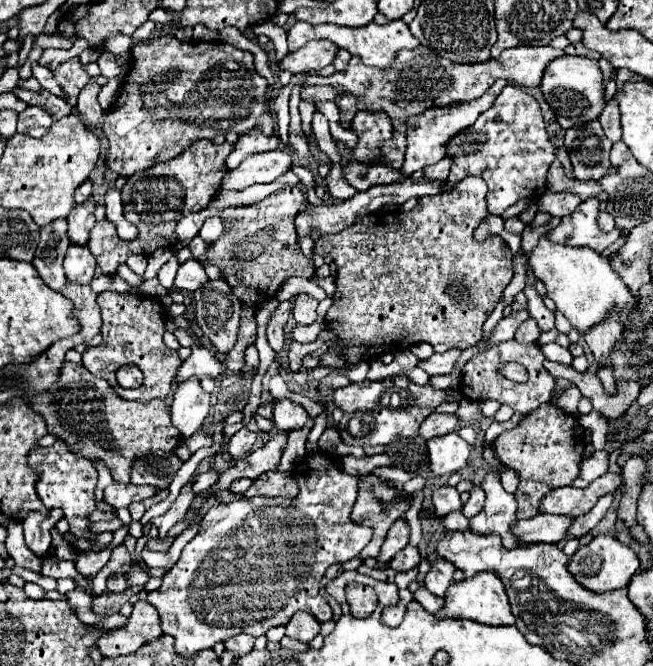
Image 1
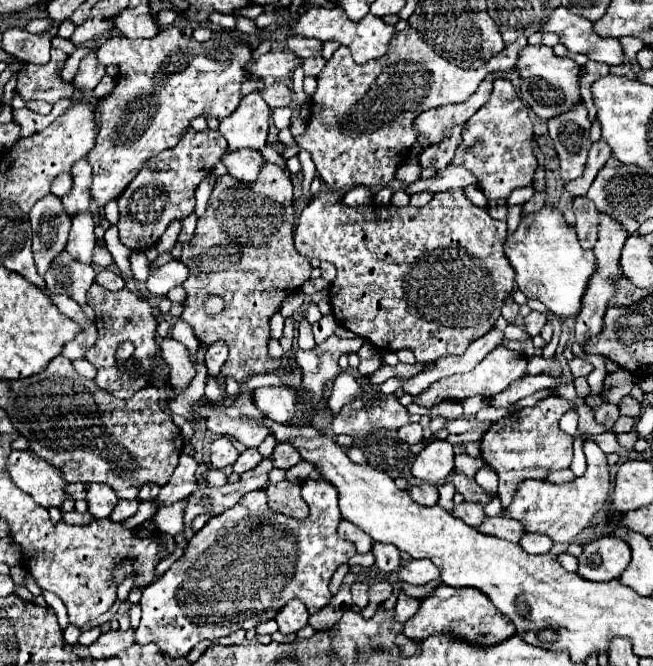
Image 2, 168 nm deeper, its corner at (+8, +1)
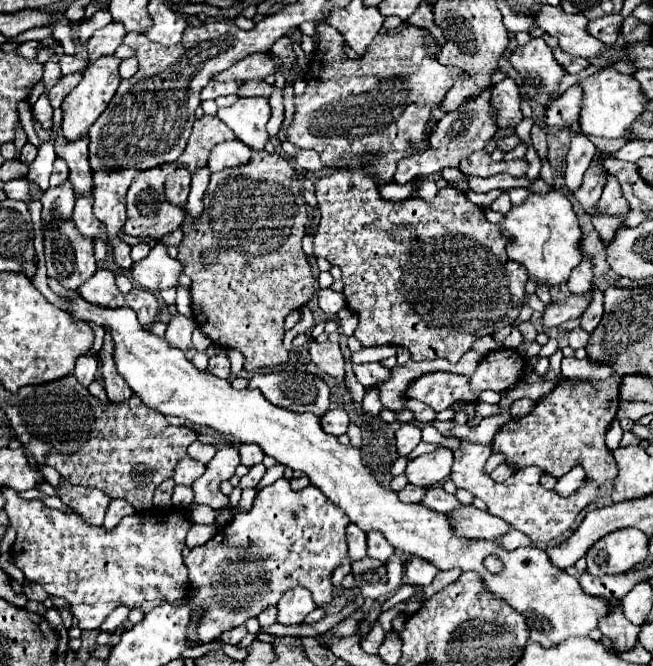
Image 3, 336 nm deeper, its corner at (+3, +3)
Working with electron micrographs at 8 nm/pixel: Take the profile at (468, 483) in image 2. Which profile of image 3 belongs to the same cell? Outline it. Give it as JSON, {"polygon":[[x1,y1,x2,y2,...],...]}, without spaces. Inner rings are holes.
{"polygon":[[461,439,461,447,453,449,455,463,451,467,451,479,459,489,467,489,475,497,483,499,487,503,489,513,503,519,513,529,525,533,531,539,531,543,551,543,553,539,567,535,567,531,575,523,575,517,597,497,599,485,593,485,593,483,585,483,581,489,577,489,569,497,559,497,557,493,547,491,539,485,541,469,537,467,517,469,507,481,495,483,490,475,484,472,484,465,492,453,489,445,479,445,479,443]]}

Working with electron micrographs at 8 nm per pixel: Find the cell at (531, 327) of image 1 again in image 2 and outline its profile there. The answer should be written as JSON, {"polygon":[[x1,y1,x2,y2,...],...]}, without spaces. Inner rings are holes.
{"polygon":[[532,311,528,317,524,317,524,329,530,333,530,337,538,335,546,323,546,315]]}

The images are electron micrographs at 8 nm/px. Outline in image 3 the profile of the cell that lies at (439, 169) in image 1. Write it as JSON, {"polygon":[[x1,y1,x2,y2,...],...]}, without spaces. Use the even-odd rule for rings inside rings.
{"polygon":[[489,87,489,89,485,89,485,93,479,93,477,97,473,97,473,101,465,101,465,105,461,105,461,109,447,113,437,123,437,129,433,131,431,141,429,141,429,149,421,155,413,155,413,157,407,157,405,161,397,163,395,181,403,185,419,175,425,177,431,173,439,173,445,167,457,167,461,163,461,159,469,157,475,151,481,151,485,147,485,143,497,133,497,117,493,113,493,107,489,105,491,91,493,91,493,87]]}

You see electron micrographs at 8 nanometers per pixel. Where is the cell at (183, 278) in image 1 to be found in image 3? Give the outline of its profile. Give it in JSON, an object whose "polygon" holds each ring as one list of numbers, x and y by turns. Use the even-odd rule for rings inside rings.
{"polygon":[[158,241,145,259,131,265,131,277,135,285,153,293,165,287,175,287,181,271,181,263,167,255,167,248,161,241]]}

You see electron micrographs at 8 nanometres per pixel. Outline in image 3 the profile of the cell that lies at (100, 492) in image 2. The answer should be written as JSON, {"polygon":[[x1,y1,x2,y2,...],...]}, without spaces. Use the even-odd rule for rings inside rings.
{"polygon":[[61,479,59,487,55,487,57,497,71,507,73,513,77,513,87,525,103,525,103,517,109,505,109,497,105,497,105,493,97,491,97,489,85,489,85,487,77,487,71,485,69,481]]}

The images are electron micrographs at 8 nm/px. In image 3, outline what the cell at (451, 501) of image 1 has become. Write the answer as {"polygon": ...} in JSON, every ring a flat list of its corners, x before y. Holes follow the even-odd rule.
{"polygon":[[405,485,399,493,397,493,399,497,401,497,401,501,405,501,405,503,419,503,423,497,425,497,425,489,419,489,417,485]]}

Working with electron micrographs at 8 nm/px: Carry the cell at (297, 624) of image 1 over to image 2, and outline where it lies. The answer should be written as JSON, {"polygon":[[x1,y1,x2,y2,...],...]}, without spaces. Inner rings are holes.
{"polygon":[[294,599,288,605,284,605,276,615,276,623,280,627,280,633,284,633,284,635,300,631,304,625,308,625,308,611,306,611,304,603]]}

